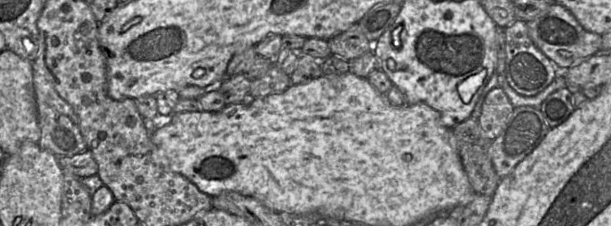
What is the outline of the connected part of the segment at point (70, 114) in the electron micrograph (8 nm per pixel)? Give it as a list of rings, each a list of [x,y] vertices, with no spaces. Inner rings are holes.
[[[33,69],[33,86],[41,130],[39,146],[57,157],[70,157],[88,149],[72,106],[60,97],[53,84],[36,69]]]

